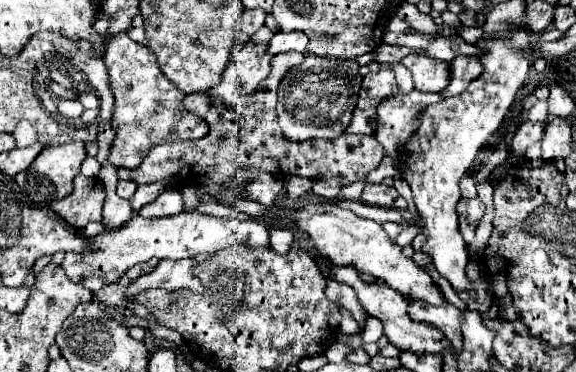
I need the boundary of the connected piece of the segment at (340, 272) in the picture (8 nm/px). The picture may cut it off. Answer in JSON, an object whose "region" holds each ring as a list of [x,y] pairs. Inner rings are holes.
{"region":[[[330,266],[328,272],[332,274],[332,278],[336,282],[342,282],[342,284],[348,284],[356,290],[358,294],[358,300],[362,304],[362,308],[370,314],[370,316],[376,316],[378,320],[382,320],[382,324],[386,326],[384,328],[384,334],[388,336],[388,340],[398,348],[398,350],[412,350],[412,352],[432,352],[432,354],[438,354],[442,348],[450,348],[450,342],[446,340],[446,336],[436,328],[436,326],[430,326],[430,324],[424,324],[424,322],[414,322],[410,316],[408,316],[408,302],[402,294],[398,294],[398,290],[386,286],[386,284],[370,284],[370,282],[364,282],[358,274],[358,270],[354,270],[354,266]]]}

